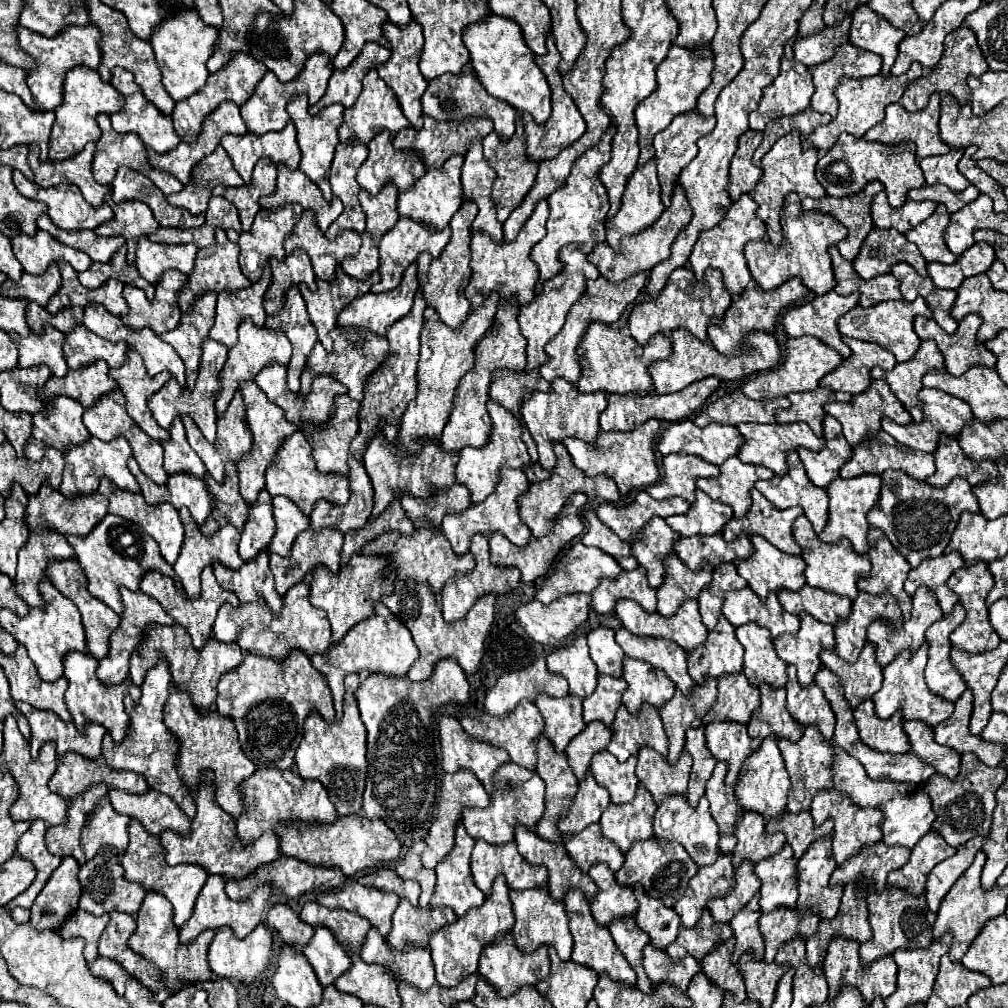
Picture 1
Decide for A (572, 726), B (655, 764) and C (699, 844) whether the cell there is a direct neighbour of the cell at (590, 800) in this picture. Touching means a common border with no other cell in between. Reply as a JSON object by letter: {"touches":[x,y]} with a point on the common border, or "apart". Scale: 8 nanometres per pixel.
{"A":"apart","B":"apart","C":"apart"}

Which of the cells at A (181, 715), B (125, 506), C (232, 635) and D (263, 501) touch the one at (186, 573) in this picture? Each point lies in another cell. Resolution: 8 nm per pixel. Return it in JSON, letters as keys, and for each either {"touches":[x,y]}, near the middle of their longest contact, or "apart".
{"A":"apart","B":{"touches":[183,535]},"C":"apart","D":{"touches":[237,547]}}

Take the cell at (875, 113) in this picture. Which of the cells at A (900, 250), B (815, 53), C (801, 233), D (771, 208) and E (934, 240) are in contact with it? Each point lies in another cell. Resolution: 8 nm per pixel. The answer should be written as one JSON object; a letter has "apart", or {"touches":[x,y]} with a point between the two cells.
{"A":"apart","B":"apart","C":"apart","D":{"touches":[809,147]},"E":"apart"}

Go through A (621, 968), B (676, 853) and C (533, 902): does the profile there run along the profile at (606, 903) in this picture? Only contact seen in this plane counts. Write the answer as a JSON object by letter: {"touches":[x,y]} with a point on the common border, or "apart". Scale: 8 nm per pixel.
{"A":{"touches":[593,917]},"B":{"touches":[621,883]},"C":"apart"}

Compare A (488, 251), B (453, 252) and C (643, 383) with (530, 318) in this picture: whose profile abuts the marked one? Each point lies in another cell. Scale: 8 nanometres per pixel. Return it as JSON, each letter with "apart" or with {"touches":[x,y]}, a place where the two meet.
{"A":{"touches":[530,300]},"B":"apart","C":"apart"}

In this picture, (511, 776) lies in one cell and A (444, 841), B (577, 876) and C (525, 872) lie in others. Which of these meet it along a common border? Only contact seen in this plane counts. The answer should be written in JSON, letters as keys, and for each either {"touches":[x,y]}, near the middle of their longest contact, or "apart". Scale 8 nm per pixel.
{"A":{"touches":[475,806]},"B":{"touches":[522,825]},"C":{"touches":[493,843]}}

